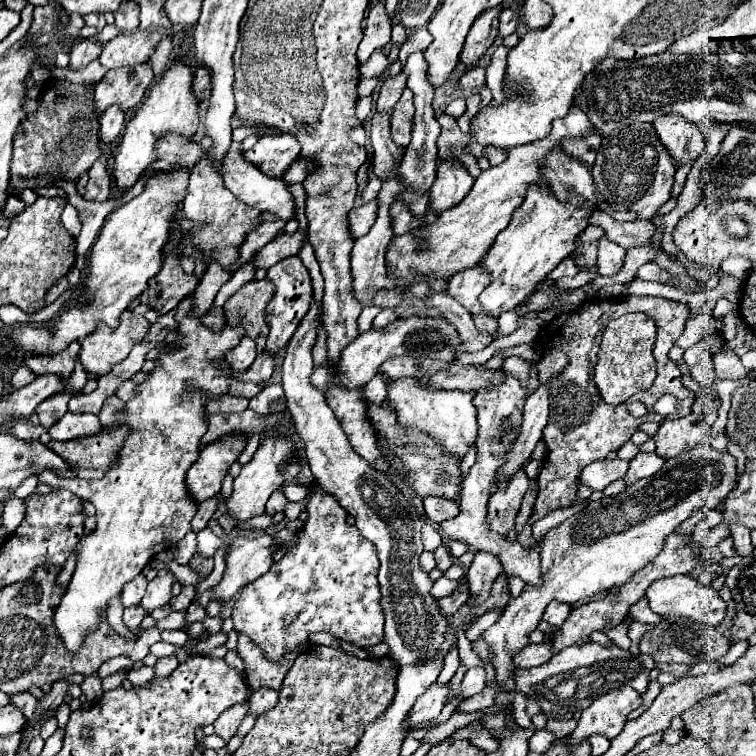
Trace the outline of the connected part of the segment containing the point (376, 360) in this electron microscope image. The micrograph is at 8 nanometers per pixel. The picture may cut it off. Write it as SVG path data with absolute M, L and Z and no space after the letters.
M441 315L439 317L397 319L383 329L369 329L369 331L361 333L351 345L347 345L345 351L341 353L339 363L335 365L335 377L339 379L339 385L343 385L345 389L357 389L357 387L369 383L379 373L379 365L383 365L383 361L387 361L391 357L409 355L409 357L451 361L451 359L455 359L461 343L463 341L461 341L457 329Z

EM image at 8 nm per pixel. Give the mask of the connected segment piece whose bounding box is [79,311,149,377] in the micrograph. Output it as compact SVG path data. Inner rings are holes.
M131 311L121 313L119 325L115 329L107 325L99 325L95 333L89 333L81 343L79 361L89 373L107 375L115 363L123 361L127 353L143 341L149 329L149 321L143 315L135 315Z

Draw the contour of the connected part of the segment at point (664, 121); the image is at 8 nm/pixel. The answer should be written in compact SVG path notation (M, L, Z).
M665 115L653 123L659 141L671 157L675 157L675 167L685 163L695 163L705 153L705 137L693 123L687 123L683 117Z

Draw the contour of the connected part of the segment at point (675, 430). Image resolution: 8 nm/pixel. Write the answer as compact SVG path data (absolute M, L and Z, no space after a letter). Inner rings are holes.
M691 413L683 419L675 421L663 421L659 431L655 433L655 445L659 457L675 457L677 455L677 443L679 441L689 441L689 423L695 423L697 415Z

